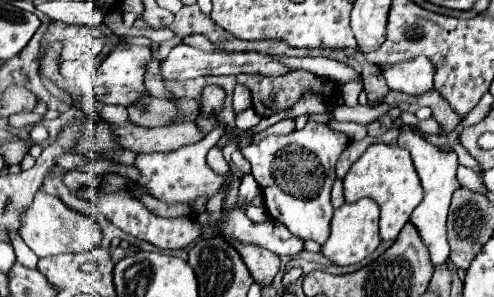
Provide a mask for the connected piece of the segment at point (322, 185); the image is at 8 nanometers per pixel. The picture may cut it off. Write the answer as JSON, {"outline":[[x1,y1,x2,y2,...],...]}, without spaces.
{"outline":[[306,122,302,130,288,136,266,136,264,140,242,148,244,158,252,164,252,176,266,198,266,212,272,220,282,222,294,236,324,244,330,236,332,204,330,190,336,180,336,160,350,144,348,136,328,128,326,124]]}

